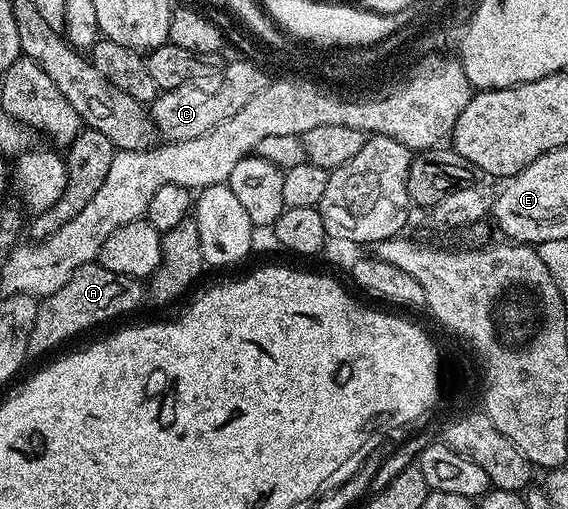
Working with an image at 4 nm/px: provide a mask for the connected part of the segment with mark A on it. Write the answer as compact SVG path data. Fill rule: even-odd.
M98 261L82 265L72 274L70 281L58 289L58 293L43 296L39 300L40 308L30 333L28 350L33 356L40 355L82 334L95 323L104 323L107 319L116 319L119 315L138 310L143 299L146 299L146 287L141 280L122 273L110 273L110 269Z

